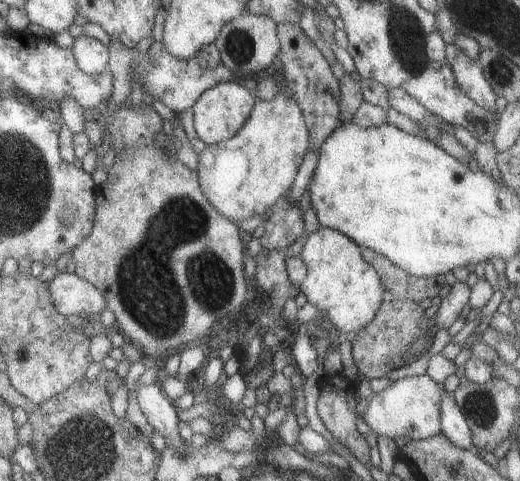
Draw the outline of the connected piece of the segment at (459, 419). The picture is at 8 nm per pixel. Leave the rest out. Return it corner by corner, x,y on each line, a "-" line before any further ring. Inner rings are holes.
444,393
444,398
440,400
439,414
440,433
446,437
446,440
456,446
456,448
461,448
462,450
471,449
472,441
470,429
466,424
466,420
464,420
464,416
462,416
460,410
458,410
453,396
448,396
448,394

